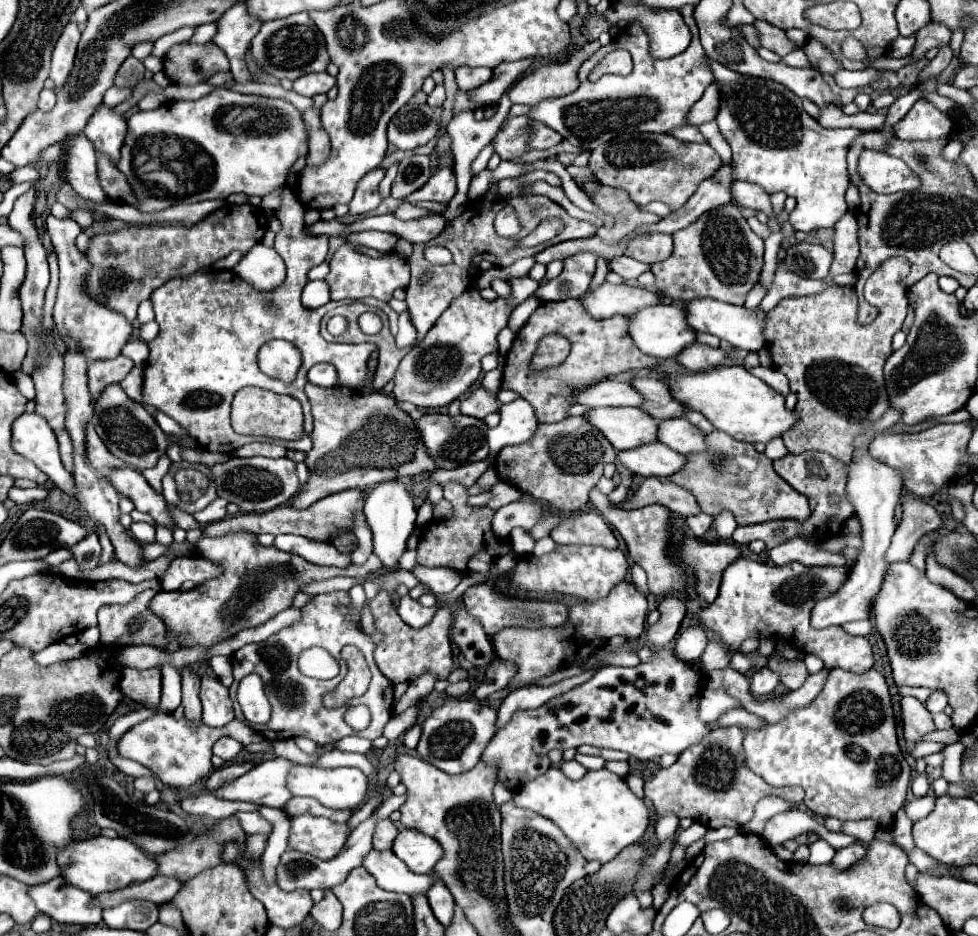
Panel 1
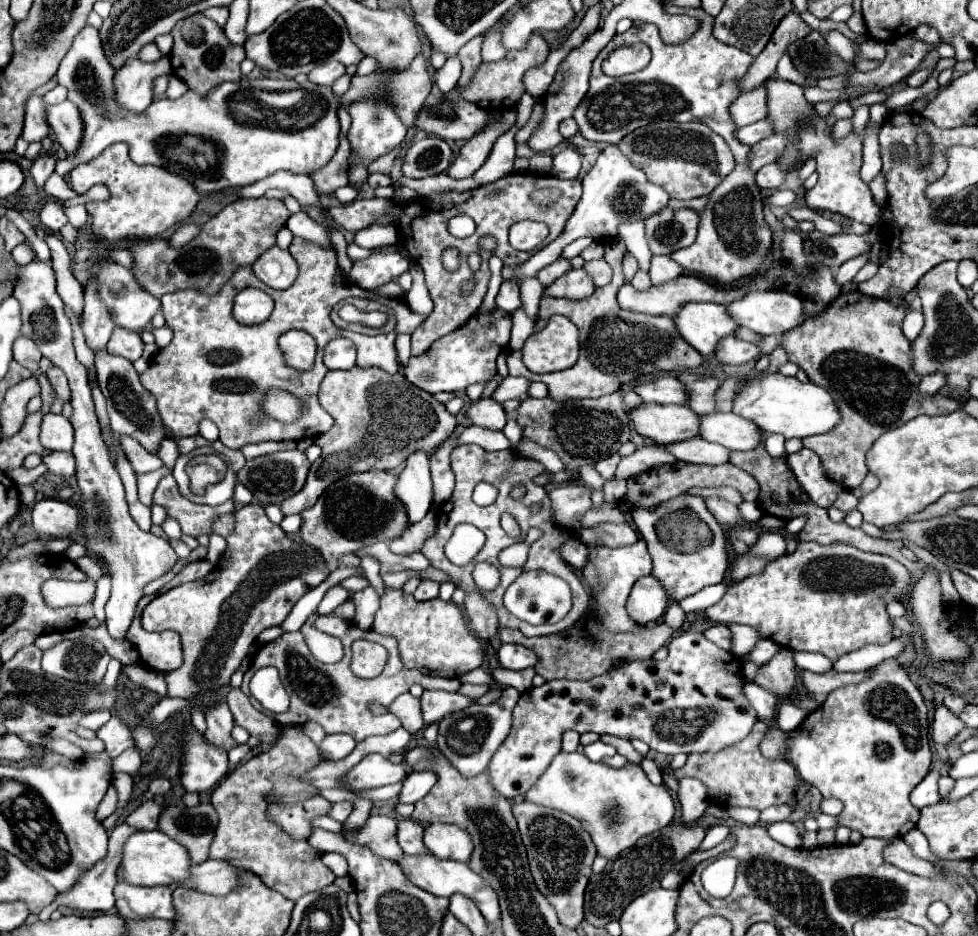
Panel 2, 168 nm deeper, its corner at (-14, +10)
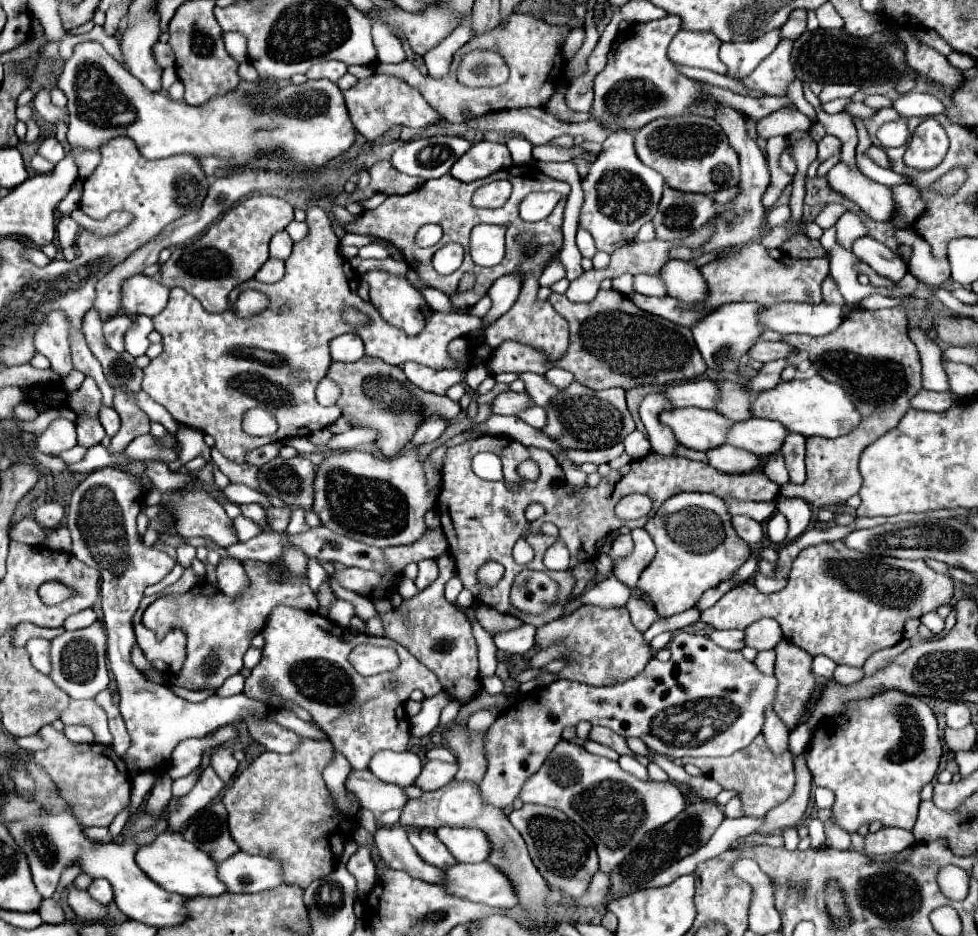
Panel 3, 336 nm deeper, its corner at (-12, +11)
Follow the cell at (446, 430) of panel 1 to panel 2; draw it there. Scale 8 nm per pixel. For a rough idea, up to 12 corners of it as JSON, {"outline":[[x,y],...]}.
{"outline":[[480,399],[468,409],[474,425],[502,431],[508,419],[504,407]]}

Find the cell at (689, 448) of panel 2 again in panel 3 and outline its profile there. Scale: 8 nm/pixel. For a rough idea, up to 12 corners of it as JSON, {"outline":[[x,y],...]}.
{"outline":[[730,444],[704,452],[726,474],[760,470],[758,456]]}

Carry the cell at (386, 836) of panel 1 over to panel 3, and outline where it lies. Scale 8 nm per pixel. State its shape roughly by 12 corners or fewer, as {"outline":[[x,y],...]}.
{"outline":[[430,830],[408,840],[424,862],[448,868],[454,856]]}

